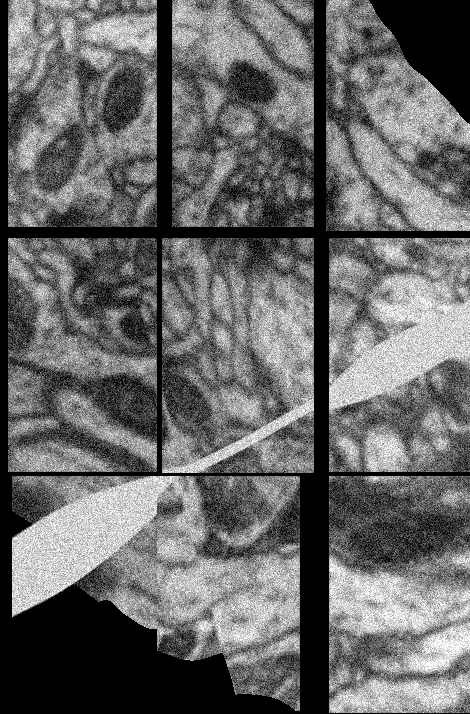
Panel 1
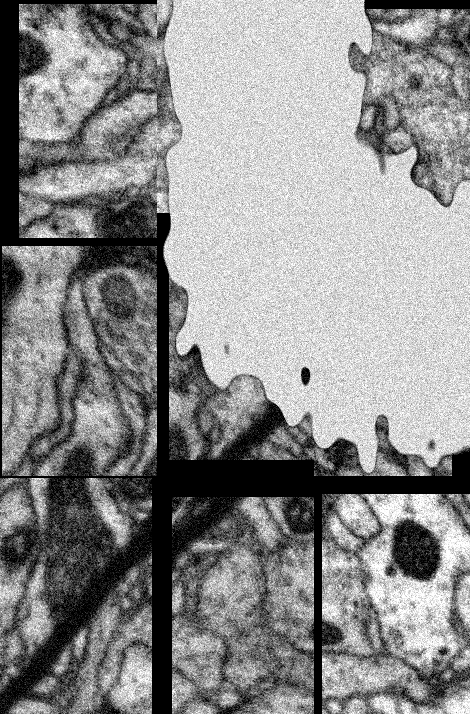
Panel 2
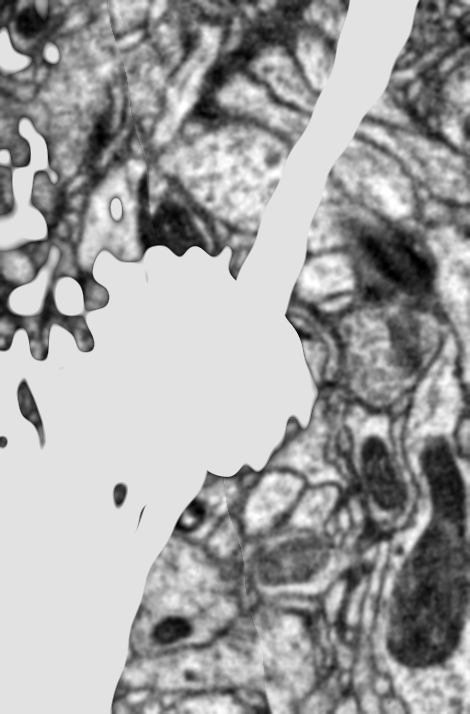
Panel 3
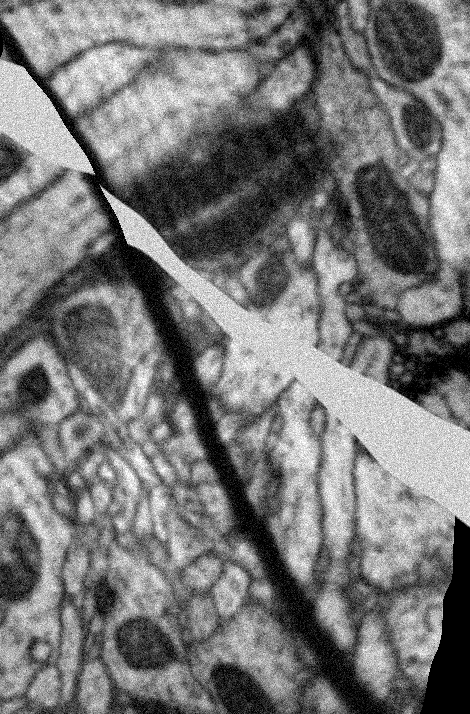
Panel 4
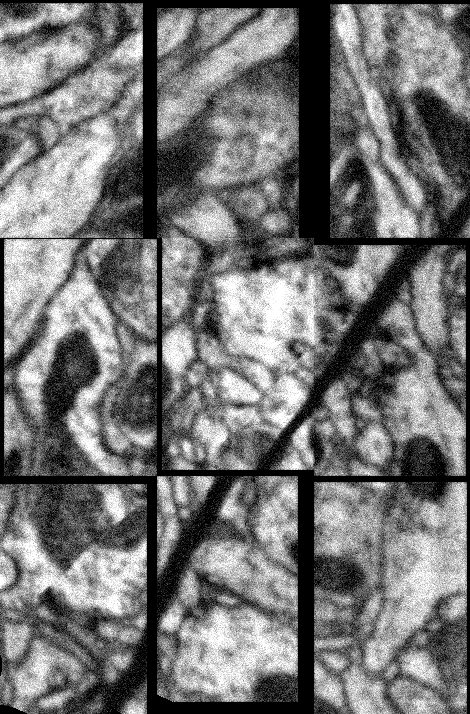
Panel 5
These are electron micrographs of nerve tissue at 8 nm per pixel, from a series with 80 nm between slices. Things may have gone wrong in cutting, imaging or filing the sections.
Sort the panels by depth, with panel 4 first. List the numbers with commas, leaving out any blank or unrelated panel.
4, 1, 5, 3, 2

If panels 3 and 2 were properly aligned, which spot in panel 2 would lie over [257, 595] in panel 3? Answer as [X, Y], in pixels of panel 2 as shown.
[255, 553]

